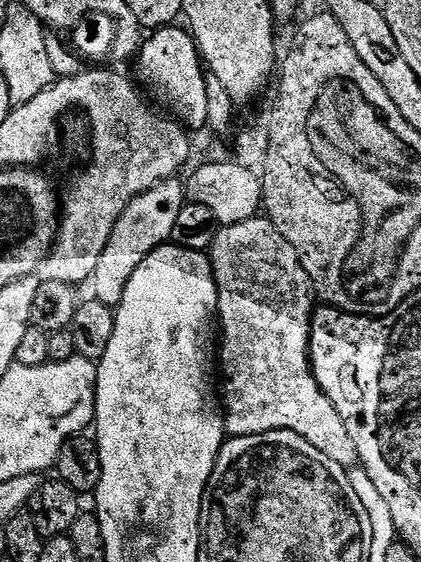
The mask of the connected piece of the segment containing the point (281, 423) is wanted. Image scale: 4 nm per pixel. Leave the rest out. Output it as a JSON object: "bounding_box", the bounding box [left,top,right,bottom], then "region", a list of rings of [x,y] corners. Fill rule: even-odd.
{"bounding_box":[210,216,358,467],"region":[[[257,216],[242,224],[221,226],[210,257],[218,292],[218,370],[224,373],[222,410],[225,431],[233,438],[241,438],[275,430],[292,430],[302,436],[302,440],[314,444],[318,452],[326,452],[334,464],[355,467],[358,462],[357,439],[312,375],[308,341],[312,335],[314,287],[306,268],[302,268],[298,252],[267,217]]]}

